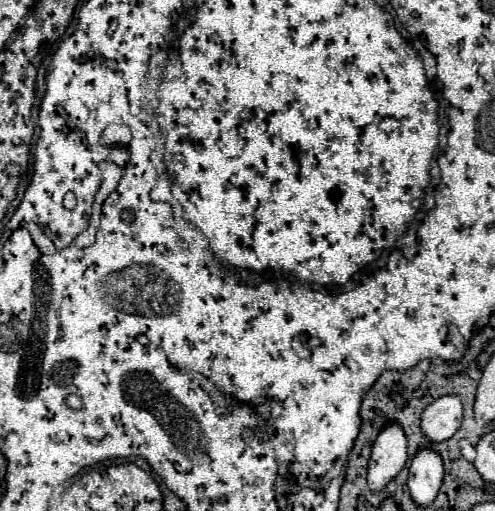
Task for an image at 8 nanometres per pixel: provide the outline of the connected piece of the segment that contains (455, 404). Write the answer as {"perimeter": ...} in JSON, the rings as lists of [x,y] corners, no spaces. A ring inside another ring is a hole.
{"perimeter":[[[447,394],[429,404],[421,416],[421,430],[429,440],[441,442],[449,440],[463,420],[463,400],[461,396]]]}

